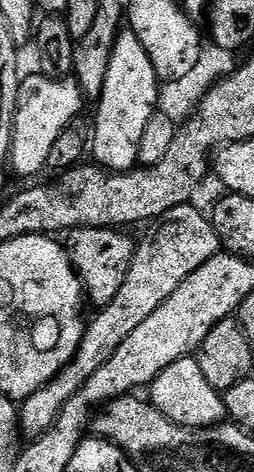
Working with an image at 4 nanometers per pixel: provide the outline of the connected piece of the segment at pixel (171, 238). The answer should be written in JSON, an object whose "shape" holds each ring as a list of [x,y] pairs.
{"shape":[[[186,204],[179,208],[171,208],[162,218],[156,219],[153,231],[142,242],[136,243],[131,260],[131,268],[127,268],[127,276],[123,280],[123,288],[115,292],[115,300],[111,304],[100,307],[97,315],[92,315],[91,321],[86,325],[85,335],[75,352],[75,356],[69,361],[64,370],[51,379],[43,388],[39,388],[31,396],[27,396],[19,406],[19,430],[26,439],[32,440],[43,436],[51,424],[63,412],[63,404],[75,396],[75,392],[84,382],[91,380],[111,356],[115,356],[115,348],[191,276],[207,260],[211,260],[222,249],[221,238],[215,232],[213,223],[208,213],[200,214],[196,205]]]}

